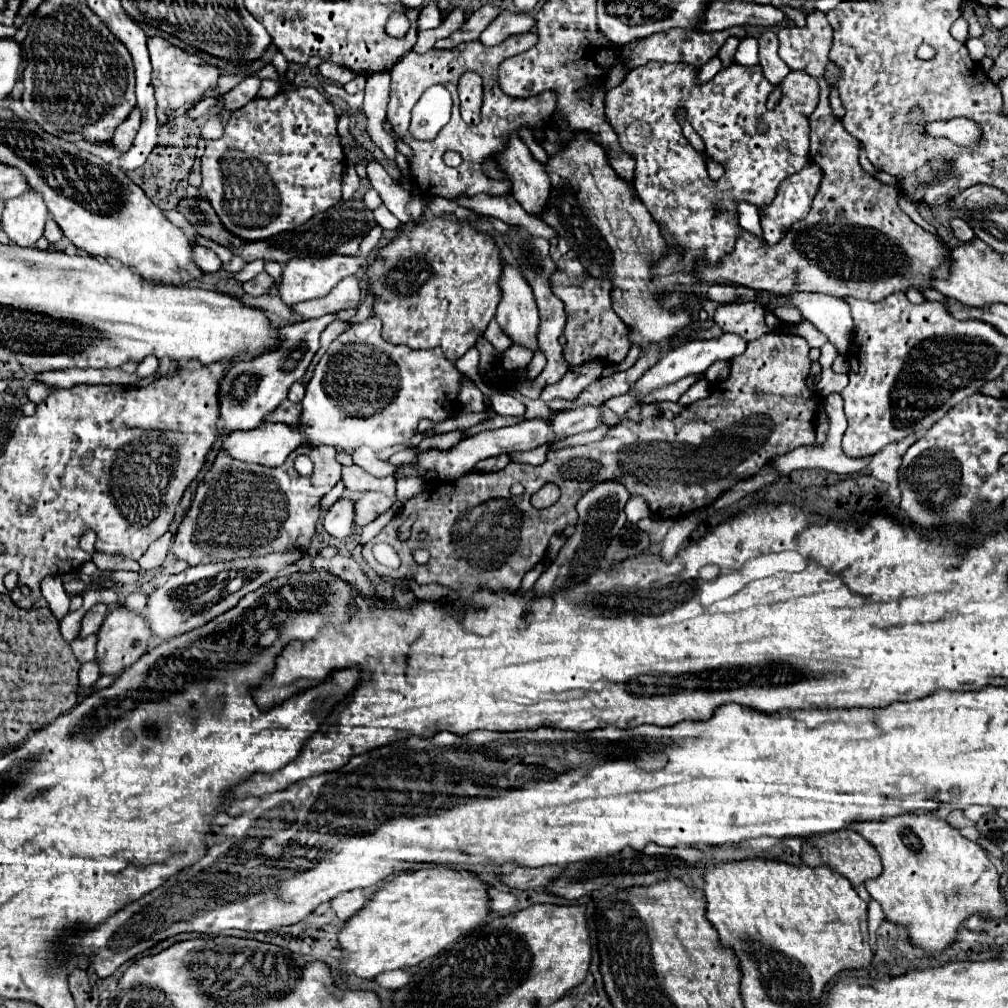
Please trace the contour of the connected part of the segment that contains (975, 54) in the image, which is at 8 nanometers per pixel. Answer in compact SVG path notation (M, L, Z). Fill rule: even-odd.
M970 37L970 39L966 41L966 47L968 47L968 51L970 51L970 57L972 57L974 61L980 61L980 59L984 57L984 53L986 53L986 49L984 49L984 43L982 43L980 39L976 39L976 37Z

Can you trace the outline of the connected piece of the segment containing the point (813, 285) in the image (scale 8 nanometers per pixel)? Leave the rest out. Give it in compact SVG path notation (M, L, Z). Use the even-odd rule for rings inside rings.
M814 9L808 13L804 27L782 27L780 29L780 57L790 69L802 69L812 75L820 85L820 103L810 115L810 157L822 169L822 183L814 197L812 209L806 219L794 223L786 237L774 247L762 245L760 239L752 233L742 233L736 243L736 249L722 259L716 267L698 267L698 277L710 283L734 283L752 289L762 289L770 293L794 293L794 291L814 291L826 293L834 297L856 297L866 301L882 301L886 295L894 291L906 293L910 287L918 291L932 289L932 271L942 265L952 263L950 249L946 241L938 235L916 225L900 207L898 207L898 191L892 185L878 181L868 175L858 163L858 139L854 139L838 117L832 115L832 107L828 101L830 87L824 79L824 69L828 65L828 51L832 47L832 27L826 19L826 13Z

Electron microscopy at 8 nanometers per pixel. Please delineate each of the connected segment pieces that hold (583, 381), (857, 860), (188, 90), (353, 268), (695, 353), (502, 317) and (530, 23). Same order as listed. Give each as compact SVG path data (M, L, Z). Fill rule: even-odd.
M590 361L590 363L578 365L578 367L570 367L562 381L558 381L550 387L544 387L540 391L540 399L544 403L552 403L554 399L566 399L568 403L572 403L574 399L578 399L578 395L592 381L596 381L602 375L604 367L606 367L606 363L598 363L598 361Z
M840 829L834 833L808 837L802 843L802 859L810 867L820 867L820 865L830 867L832 871L846 877L854 887L866 883L868 879L876 879L882 873L882 865L880 865L880 857L878 857L876 849L862 835L858 835L852 829Z
M148 37L148 53L152 59L152 69L154 69L152 71L152 85L156 89L156 101L158 101L158 107L168 117L172 117L174 111L180 107L194 105L210 89L214 89L218 85L220 69L216 65L210 65L202 57L188 53L188 51L182 51L176 45L170 45L162 37Z
M380 225L374 226L370 233L361 242L360 255L352 257L352 255L330 255L326 259L314 259L314 257L306 257L306 259L292 259L284 265L284 271L282 271L282 279L280 279L280 285L278 285L278 295L280 299L286 303L286 305L294 305L294 303L300 303L300 301L308 301L308 299L318 299L318 297L324 297L332 291L332 287L336 287L344 277L348 275L354 275L358 269L368 264L368 259L375 246L369 246L370 244L376 244L380 241L383 234L383 228Z
M722 335L718 339L710 339L710 341L690 341L690 343L684 343L682 347L676 347L676 349L670 349L666 355L660 357L660 361L650 367L634 385L632 385L632 395L634 397L642 397L642 395L650 395L650 391L656 391L660 387L666 387L668 383L676 383L688 375L700 375L704 373L712 363L720 361L720 359L734 359L738 357L740 353L744 353L746 349L746 341L738 335Z
M508 263L502 273L502 301L496 311L500 329L518 345L538 351L538 327L540 315L526 279Z
M502 11L498 19L494 19L484 33L480 35L480 41L486 47L498 45L504 39L512 37L512 35L520 35L520 33L528 33L536 27L534 23L534 15L532 13L510 13L510 11Z

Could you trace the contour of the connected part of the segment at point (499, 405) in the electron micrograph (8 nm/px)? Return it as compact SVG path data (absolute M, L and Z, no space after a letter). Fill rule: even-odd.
M492 389L490 403L492 403L492 409L494 409L498 415L524 415L524 411L526 411L522 401L518 401L518 399L512 397L512 395L504 395L504 393L498 391L498 389Z

